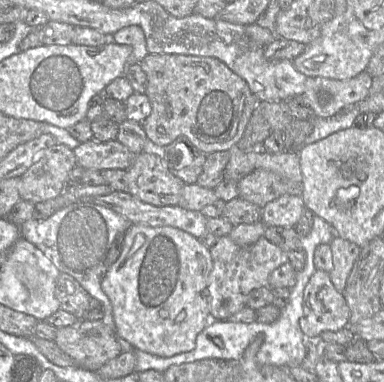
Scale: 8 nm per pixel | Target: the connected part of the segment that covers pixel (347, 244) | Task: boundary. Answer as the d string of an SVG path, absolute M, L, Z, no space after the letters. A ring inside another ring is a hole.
M340 236L332 239L330 247L333 254L333 269L329 276L336 290L343 293L351 269L359 257L361 247Z

